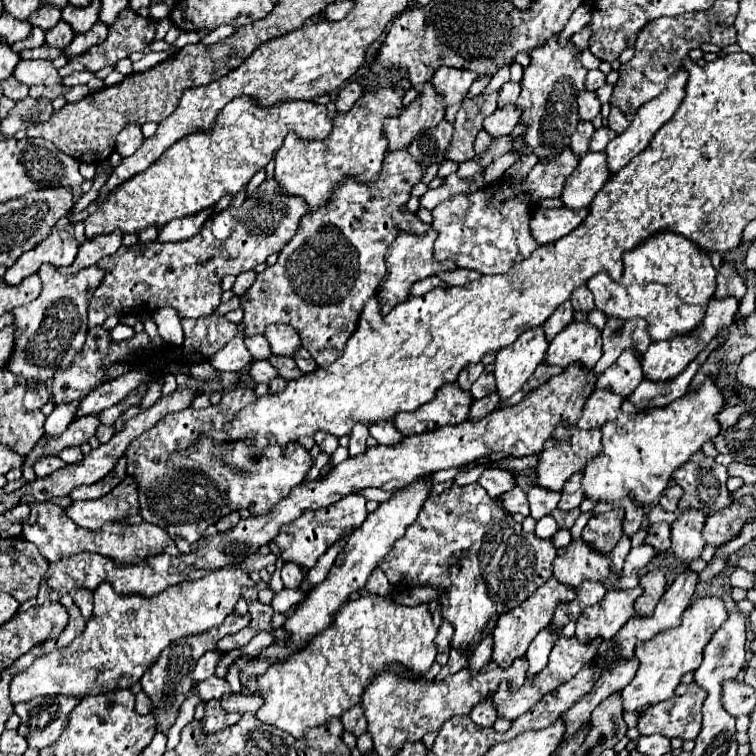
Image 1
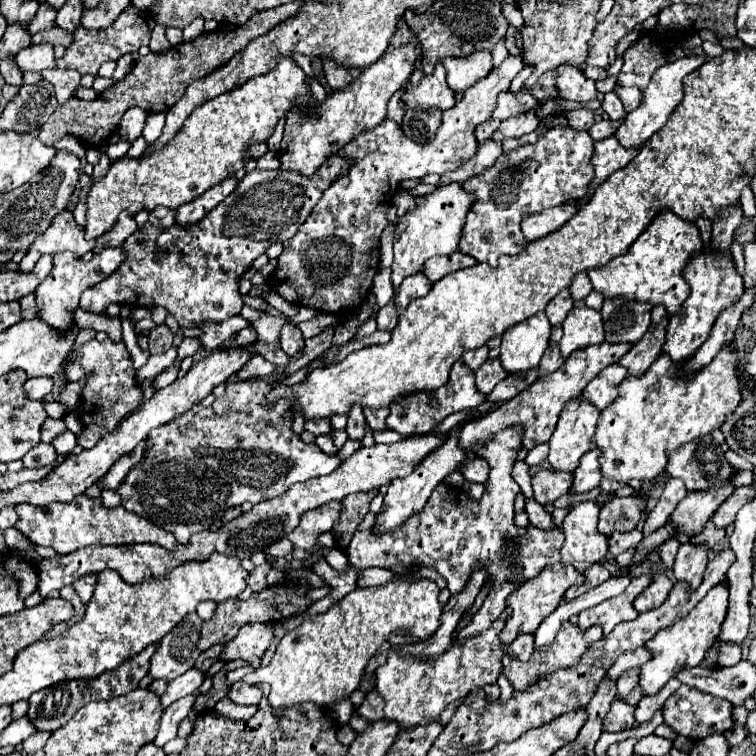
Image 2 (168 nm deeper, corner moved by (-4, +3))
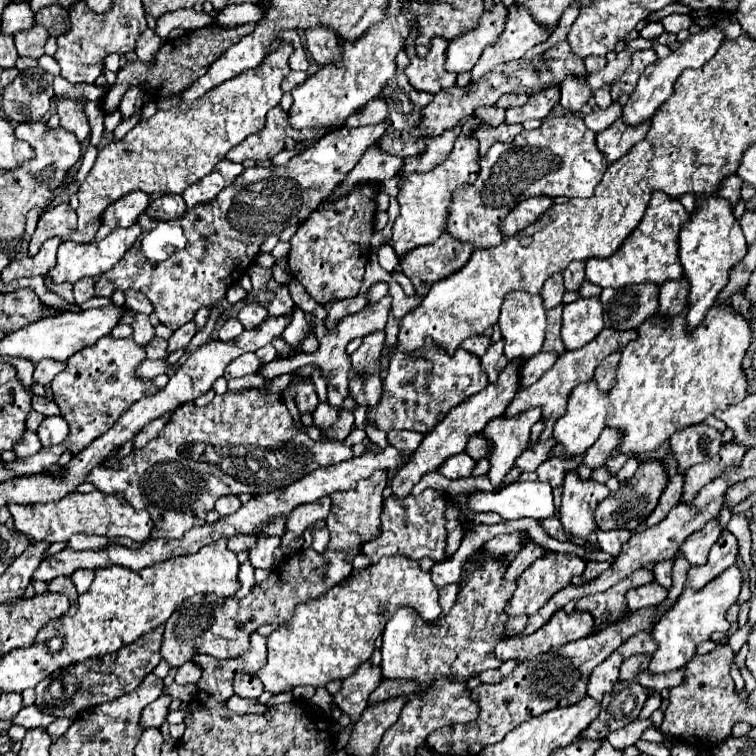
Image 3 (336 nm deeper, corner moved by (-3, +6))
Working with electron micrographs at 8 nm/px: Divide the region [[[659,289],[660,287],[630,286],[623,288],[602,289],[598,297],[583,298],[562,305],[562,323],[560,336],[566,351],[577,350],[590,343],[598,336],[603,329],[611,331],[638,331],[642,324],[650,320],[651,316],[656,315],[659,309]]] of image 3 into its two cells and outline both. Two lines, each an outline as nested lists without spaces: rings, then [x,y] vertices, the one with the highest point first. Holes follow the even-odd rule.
[[[630,286],[602,289],[598,300],[602,304],[604,329],[638,331],[659,309],[660,287]]]
[[[580,297],[571,304],[562,305],[560,336],[566,351],[582,348],[603,329],[603,310],[598,297]]]

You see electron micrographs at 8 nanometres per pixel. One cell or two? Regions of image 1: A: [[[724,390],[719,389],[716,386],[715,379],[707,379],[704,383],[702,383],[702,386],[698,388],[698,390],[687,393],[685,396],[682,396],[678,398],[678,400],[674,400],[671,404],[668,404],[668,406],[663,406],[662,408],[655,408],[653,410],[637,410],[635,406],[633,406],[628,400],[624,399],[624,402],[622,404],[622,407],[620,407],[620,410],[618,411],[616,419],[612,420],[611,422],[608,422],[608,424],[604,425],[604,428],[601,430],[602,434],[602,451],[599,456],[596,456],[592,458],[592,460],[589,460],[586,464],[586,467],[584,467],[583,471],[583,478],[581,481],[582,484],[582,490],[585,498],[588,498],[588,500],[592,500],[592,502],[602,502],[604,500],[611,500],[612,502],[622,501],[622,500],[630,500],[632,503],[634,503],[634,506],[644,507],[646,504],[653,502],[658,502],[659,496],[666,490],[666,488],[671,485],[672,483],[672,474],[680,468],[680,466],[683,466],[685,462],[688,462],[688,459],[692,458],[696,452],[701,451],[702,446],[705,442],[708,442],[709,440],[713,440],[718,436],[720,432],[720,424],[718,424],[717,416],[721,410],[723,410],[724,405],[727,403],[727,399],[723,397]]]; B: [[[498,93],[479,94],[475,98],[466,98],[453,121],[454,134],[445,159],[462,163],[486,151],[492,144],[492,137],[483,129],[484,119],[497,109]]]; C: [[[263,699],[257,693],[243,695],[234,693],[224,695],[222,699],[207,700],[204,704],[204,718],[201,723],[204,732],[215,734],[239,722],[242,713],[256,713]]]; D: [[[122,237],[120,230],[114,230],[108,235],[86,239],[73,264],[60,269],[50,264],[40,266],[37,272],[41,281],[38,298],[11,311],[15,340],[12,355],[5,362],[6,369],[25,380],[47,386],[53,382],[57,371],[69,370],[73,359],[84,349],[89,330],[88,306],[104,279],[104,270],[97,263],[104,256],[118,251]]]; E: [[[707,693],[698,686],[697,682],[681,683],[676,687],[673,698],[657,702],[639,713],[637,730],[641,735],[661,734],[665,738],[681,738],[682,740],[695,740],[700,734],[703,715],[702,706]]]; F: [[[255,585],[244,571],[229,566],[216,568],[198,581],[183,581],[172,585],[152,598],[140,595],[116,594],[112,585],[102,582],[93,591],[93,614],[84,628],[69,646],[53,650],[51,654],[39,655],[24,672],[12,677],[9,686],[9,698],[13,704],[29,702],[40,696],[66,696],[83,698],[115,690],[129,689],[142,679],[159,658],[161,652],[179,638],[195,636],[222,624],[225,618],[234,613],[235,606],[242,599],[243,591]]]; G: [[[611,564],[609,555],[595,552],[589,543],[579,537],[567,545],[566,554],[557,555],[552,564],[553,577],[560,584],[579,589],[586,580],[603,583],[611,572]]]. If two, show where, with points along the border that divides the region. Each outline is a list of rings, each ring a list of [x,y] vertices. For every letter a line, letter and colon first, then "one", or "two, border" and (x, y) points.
A: one
B: two, border (483, 129), (475, 136), (472, 145), (477, 154)
C: two, border (219, 701), (219, 704), (225, 711), (237, 712), (240, 715)
D: two, border (96, 265), (84, 267), (72, 274), (61, 273), (59, 269)
E: one
F: one
G: one

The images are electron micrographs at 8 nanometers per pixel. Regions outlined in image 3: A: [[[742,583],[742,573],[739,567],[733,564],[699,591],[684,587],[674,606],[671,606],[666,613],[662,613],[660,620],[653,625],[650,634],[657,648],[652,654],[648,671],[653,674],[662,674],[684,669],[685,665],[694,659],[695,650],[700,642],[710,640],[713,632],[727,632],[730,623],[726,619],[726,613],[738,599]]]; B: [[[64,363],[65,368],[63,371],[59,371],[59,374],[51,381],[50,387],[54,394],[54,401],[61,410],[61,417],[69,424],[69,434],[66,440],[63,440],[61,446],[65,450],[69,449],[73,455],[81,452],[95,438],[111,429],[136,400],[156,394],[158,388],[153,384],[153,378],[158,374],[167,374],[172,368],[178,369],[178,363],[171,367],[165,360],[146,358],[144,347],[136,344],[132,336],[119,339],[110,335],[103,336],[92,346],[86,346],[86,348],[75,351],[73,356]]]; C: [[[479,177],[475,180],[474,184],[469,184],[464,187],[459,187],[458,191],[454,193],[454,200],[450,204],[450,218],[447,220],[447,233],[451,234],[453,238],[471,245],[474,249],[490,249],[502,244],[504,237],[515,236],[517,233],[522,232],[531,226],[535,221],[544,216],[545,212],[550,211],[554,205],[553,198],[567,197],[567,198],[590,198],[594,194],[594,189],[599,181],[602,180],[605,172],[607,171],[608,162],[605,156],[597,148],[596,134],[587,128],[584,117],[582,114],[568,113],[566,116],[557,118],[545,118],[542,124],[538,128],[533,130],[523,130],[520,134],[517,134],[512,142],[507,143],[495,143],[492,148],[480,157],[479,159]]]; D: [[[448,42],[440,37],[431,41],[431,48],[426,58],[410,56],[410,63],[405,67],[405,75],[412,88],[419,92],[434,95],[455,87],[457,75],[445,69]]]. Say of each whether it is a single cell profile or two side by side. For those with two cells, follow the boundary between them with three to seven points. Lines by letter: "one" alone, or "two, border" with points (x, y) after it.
A: one
B: two, border (145, 358), (136, 366), (135, 374), (142, 379), (151, 380)
C: two, border (552, 198), (543, 194), (534, 195), (520, 202), (501, 222), (501, 231), (504, 236)
D: one

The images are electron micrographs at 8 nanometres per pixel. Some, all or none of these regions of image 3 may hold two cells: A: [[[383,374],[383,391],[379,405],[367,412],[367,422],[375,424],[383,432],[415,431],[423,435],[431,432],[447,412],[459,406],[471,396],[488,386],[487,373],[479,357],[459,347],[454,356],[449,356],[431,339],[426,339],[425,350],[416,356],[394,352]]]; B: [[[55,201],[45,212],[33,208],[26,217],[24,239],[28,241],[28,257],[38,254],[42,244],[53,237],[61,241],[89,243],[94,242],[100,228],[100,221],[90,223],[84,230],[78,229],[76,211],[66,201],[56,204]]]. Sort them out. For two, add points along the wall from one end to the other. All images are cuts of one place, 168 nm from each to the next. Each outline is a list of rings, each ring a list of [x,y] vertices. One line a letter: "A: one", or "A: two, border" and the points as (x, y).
A: one
B: two, border (42, 213), (38, 217), (29, 241)

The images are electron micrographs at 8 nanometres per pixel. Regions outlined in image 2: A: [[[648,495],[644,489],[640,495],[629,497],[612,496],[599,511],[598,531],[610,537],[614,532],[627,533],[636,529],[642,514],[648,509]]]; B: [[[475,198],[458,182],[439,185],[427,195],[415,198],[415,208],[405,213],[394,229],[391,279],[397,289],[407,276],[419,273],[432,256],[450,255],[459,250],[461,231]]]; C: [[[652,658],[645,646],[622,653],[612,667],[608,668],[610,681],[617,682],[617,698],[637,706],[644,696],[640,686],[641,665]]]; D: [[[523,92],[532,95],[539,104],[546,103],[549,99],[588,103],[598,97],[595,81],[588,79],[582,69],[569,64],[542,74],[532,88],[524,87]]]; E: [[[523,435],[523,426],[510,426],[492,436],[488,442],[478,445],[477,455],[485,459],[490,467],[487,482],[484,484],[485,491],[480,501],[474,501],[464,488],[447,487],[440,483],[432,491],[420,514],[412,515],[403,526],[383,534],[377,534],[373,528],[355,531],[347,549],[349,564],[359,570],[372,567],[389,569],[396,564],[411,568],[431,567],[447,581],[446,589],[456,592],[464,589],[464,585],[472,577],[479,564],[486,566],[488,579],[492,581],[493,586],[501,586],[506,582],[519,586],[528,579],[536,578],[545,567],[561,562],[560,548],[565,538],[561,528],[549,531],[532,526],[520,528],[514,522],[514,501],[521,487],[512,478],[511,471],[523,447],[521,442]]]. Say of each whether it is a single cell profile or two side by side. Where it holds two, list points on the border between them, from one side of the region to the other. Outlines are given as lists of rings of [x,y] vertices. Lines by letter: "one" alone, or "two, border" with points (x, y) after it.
A: one
B: one
C: two, border (640, 667), (628, 668), (615, 680)
D: one
E: one

